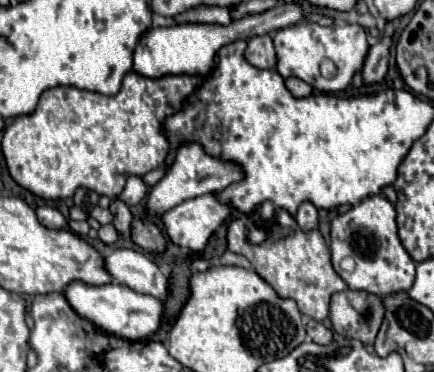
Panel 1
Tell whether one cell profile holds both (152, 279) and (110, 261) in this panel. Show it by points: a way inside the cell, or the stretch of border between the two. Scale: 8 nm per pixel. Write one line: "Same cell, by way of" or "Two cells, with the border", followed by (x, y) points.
Same cell, by way of (146, 281)

